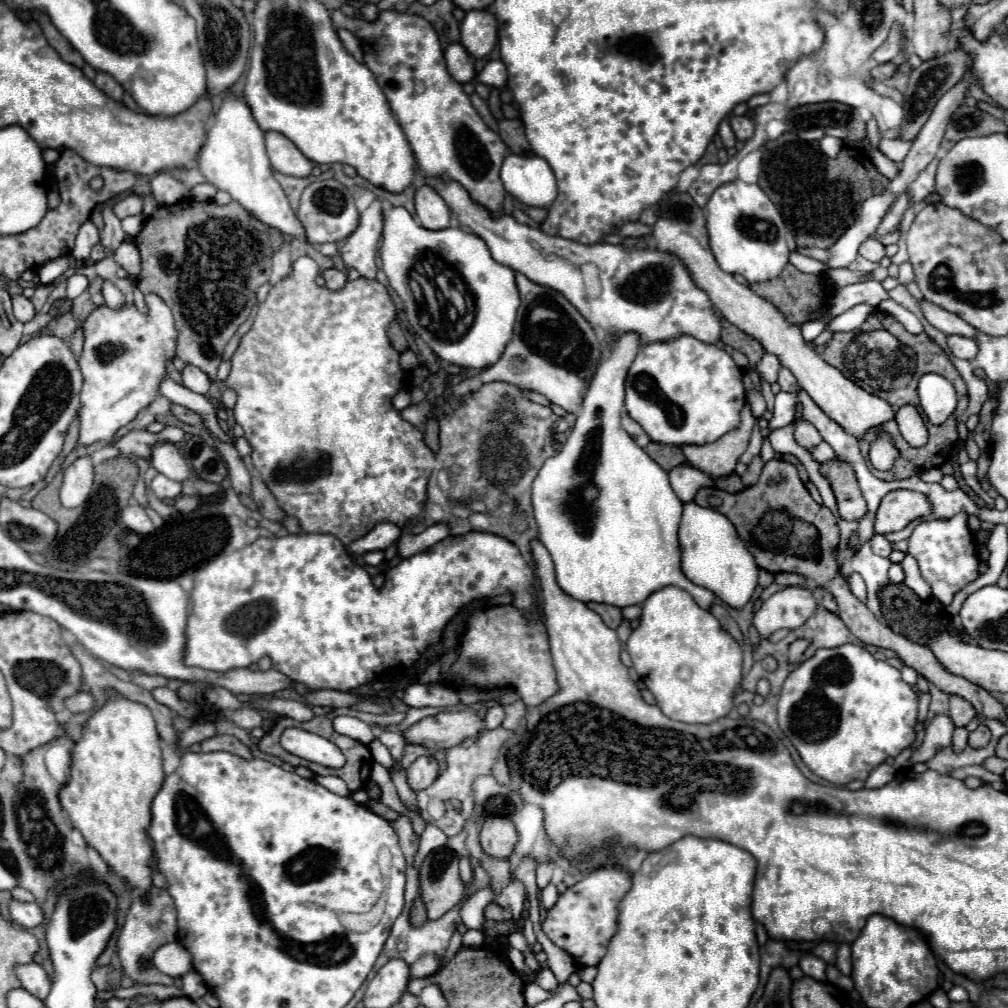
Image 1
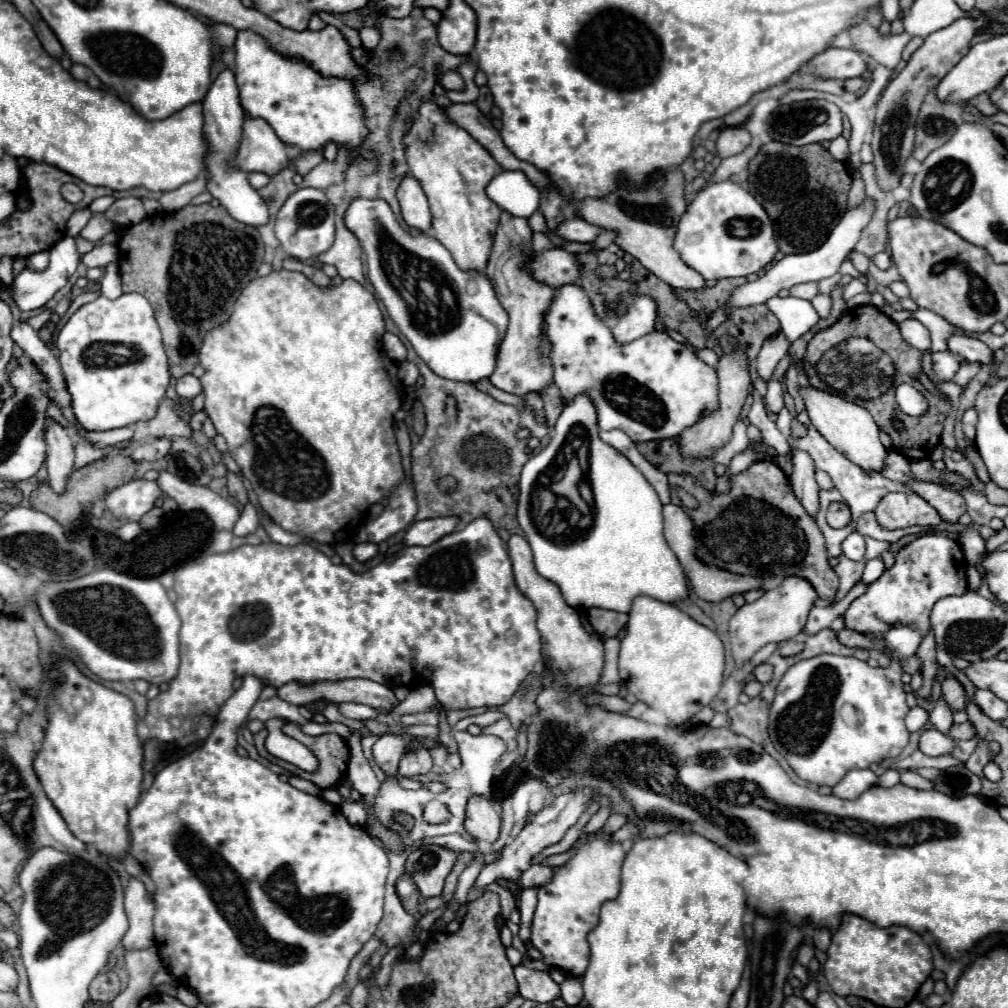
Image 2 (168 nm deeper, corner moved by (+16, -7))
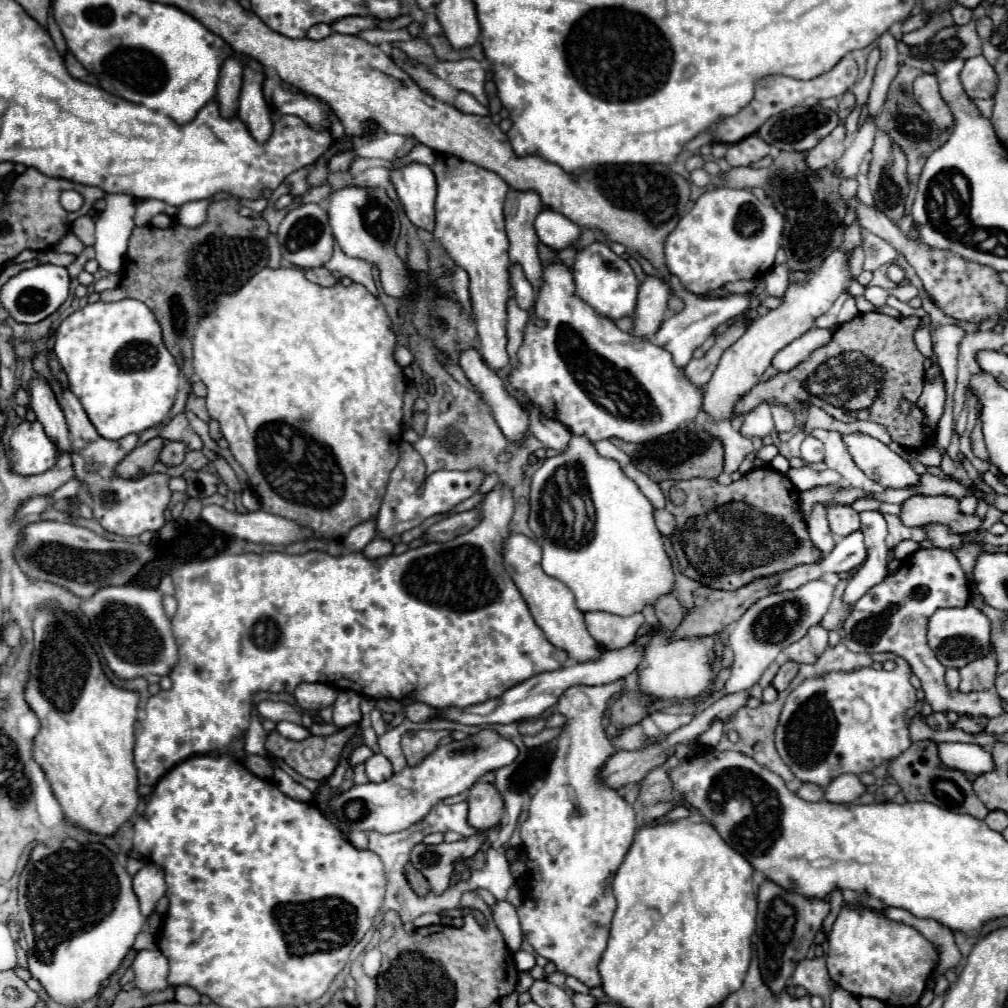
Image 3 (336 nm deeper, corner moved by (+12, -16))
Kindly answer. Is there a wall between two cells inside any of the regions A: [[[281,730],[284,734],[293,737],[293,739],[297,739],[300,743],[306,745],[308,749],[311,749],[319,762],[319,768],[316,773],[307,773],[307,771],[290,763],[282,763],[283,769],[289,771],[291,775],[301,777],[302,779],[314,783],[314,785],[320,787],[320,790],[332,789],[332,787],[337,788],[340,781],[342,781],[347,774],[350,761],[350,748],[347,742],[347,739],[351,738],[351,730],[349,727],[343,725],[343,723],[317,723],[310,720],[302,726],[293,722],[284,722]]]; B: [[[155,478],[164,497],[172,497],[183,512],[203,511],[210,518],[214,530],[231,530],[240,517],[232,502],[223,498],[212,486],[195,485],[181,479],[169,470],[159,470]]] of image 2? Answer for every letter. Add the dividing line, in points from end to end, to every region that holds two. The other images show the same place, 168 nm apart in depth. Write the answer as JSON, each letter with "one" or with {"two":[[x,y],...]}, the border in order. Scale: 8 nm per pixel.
{"A":{"two":[[301,726],[310,735],[335,733],[346,740]]},"B":"one"}

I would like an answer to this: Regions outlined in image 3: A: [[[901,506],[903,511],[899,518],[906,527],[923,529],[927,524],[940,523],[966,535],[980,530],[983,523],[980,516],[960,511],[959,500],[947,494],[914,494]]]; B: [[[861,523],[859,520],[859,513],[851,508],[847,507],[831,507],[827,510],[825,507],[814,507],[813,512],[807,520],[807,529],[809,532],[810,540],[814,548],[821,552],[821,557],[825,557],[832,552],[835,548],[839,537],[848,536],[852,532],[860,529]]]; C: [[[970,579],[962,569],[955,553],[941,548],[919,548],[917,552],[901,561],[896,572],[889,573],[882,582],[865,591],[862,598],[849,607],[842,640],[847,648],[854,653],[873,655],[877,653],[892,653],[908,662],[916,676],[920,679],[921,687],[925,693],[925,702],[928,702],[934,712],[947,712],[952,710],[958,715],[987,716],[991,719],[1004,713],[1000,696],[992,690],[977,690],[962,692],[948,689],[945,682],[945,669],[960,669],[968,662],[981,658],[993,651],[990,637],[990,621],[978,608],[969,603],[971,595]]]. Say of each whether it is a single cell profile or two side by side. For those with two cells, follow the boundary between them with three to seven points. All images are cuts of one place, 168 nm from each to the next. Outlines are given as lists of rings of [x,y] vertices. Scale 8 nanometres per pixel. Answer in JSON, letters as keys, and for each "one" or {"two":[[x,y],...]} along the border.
{"A":"one","B":{"two":[[828,510],[826,518],[829,529],[837,538]]},"C":{"two":[[969,603],[962,607],[948,606],[939,608],[927,620],[927,644],[945,668]]}}

